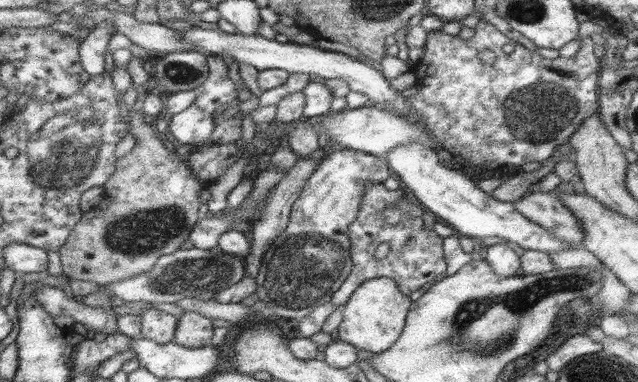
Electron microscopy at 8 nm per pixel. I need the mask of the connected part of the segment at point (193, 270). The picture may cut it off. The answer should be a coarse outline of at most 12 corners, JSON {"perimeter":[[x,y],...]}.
{"perimeter":[[181,247],[107,285],[123,302],[215,298],[245,256]]}

